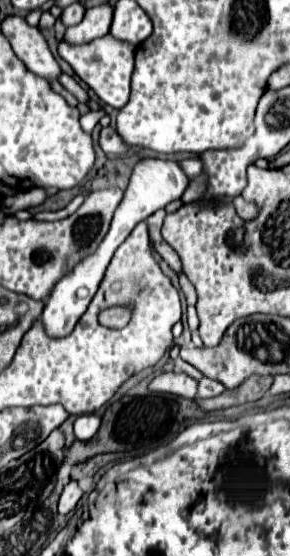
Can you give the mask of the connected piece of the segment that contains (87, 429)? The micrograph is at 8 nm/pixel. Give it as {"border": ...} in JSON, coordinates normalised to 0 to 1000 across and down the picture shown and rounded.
{"border":[[[290,745],[269,748],[255,759],[255,781],[269,791],[310,791],[310,784],[324,784],[345,770],[345,752],[331,745]]]}

